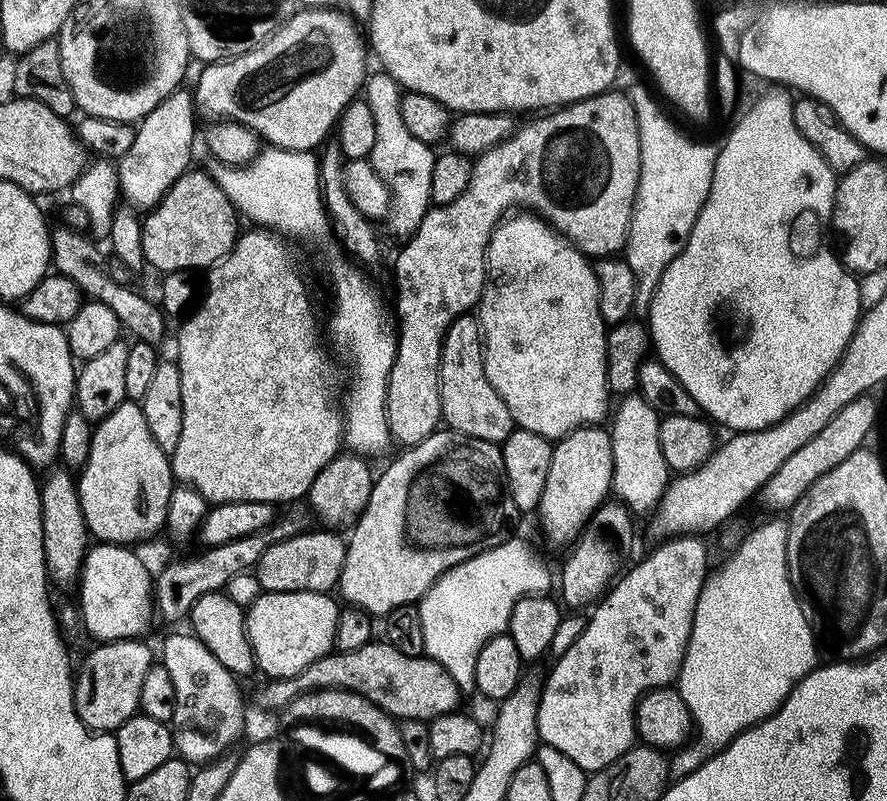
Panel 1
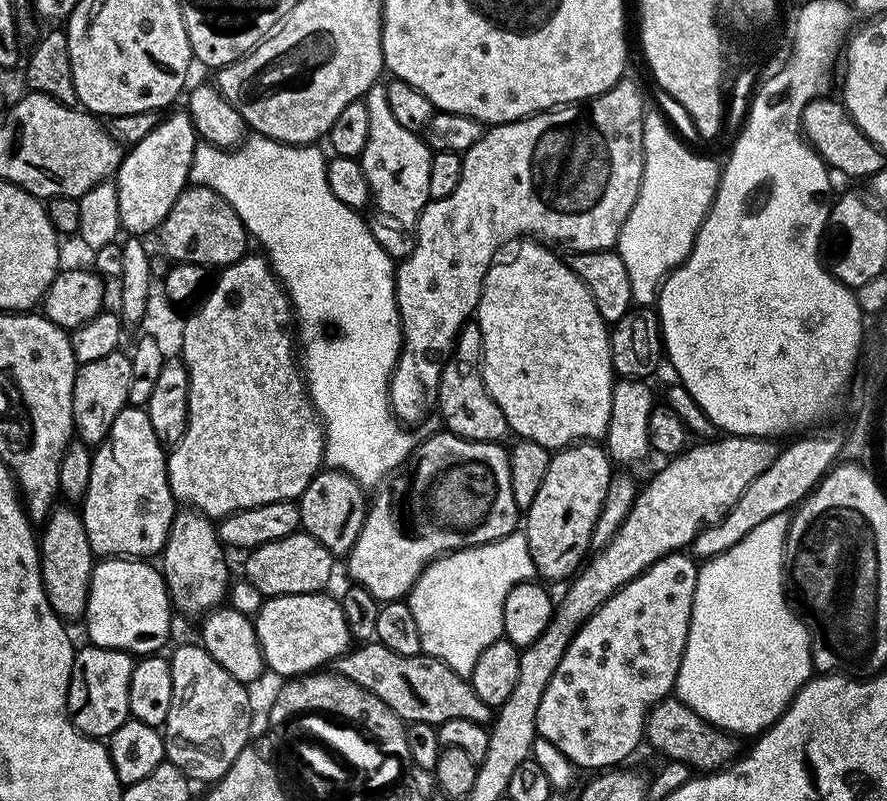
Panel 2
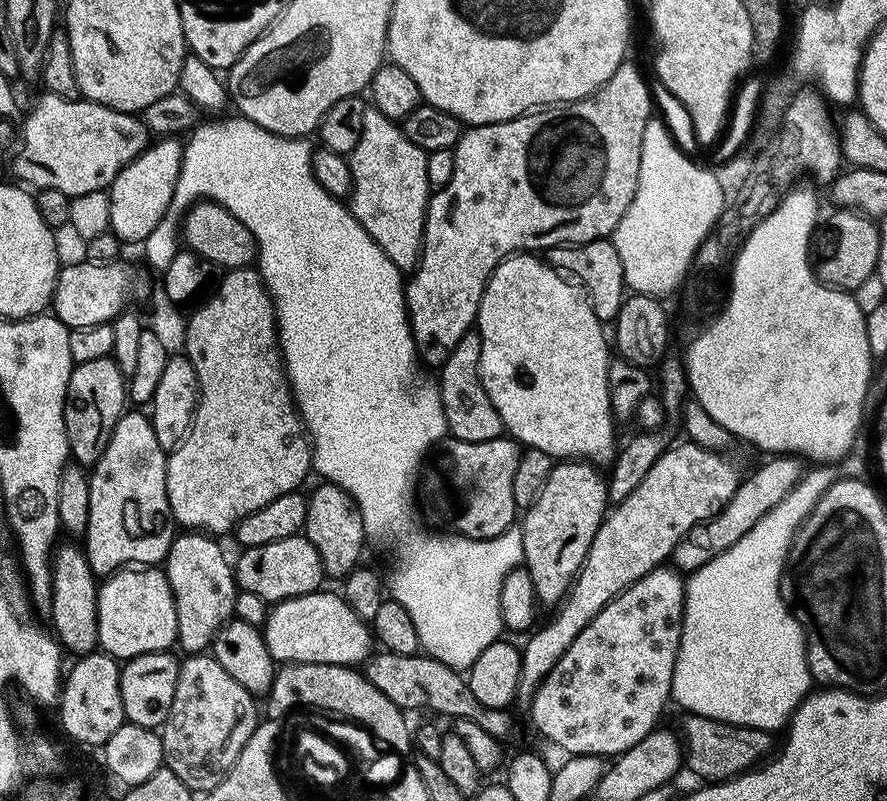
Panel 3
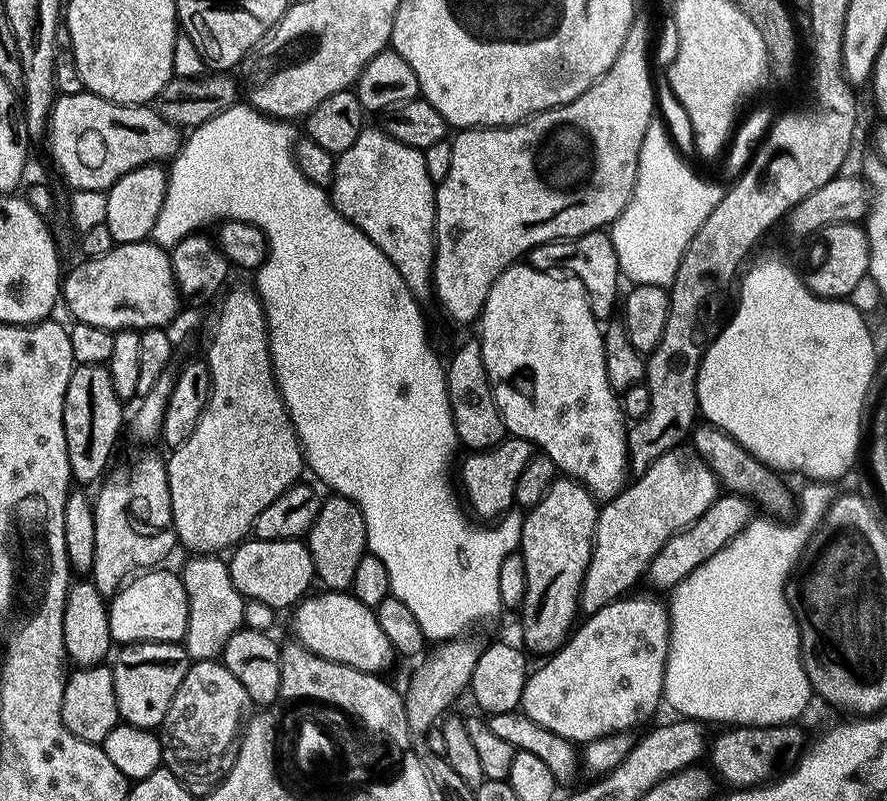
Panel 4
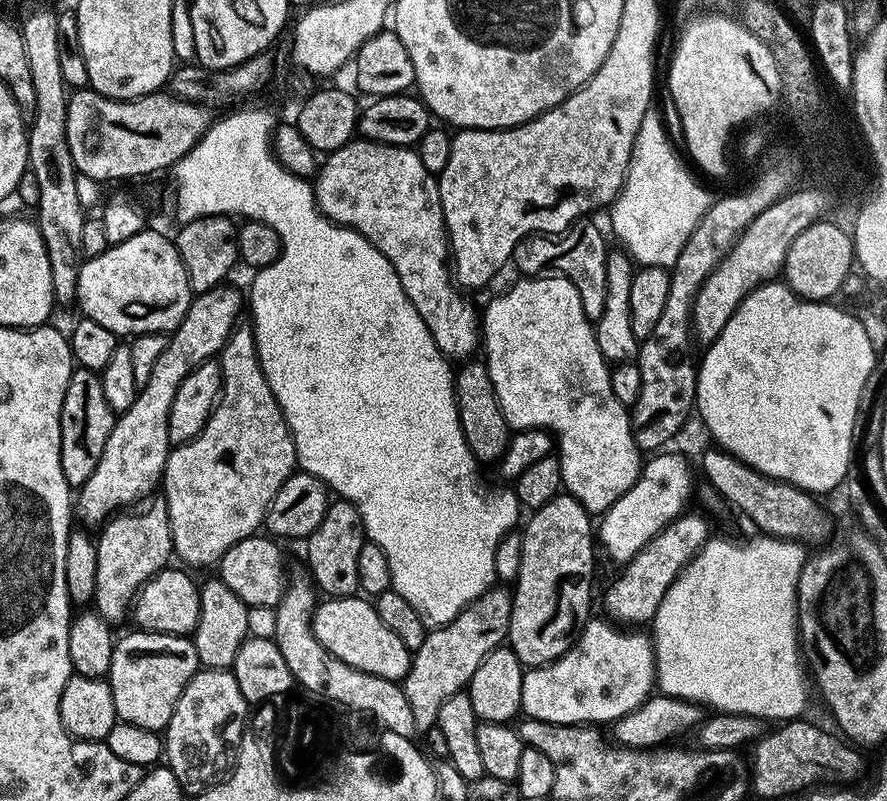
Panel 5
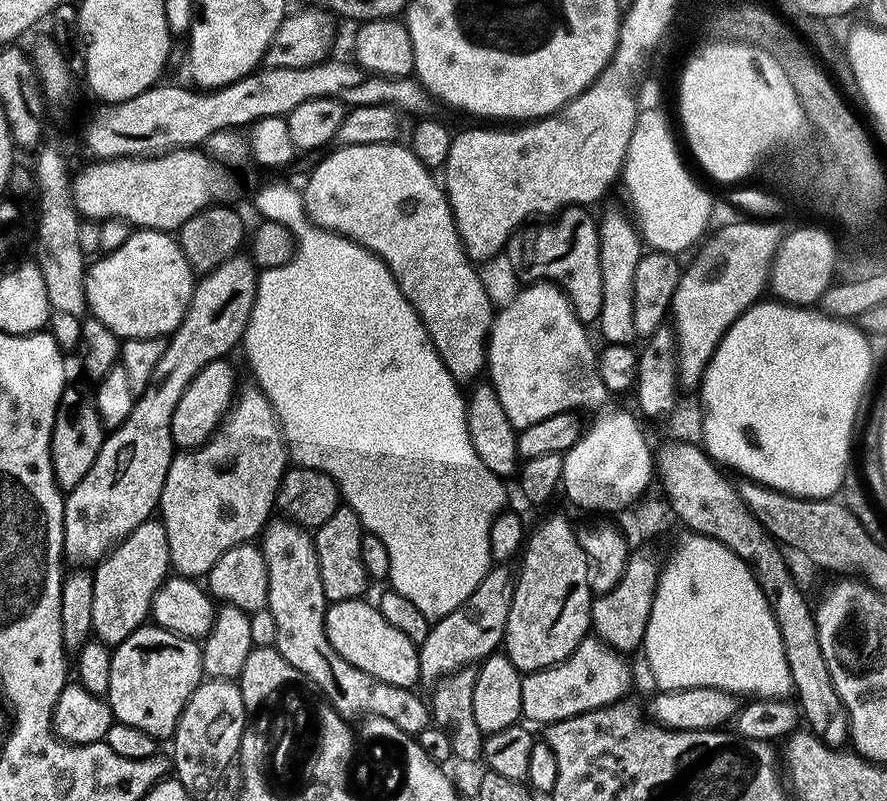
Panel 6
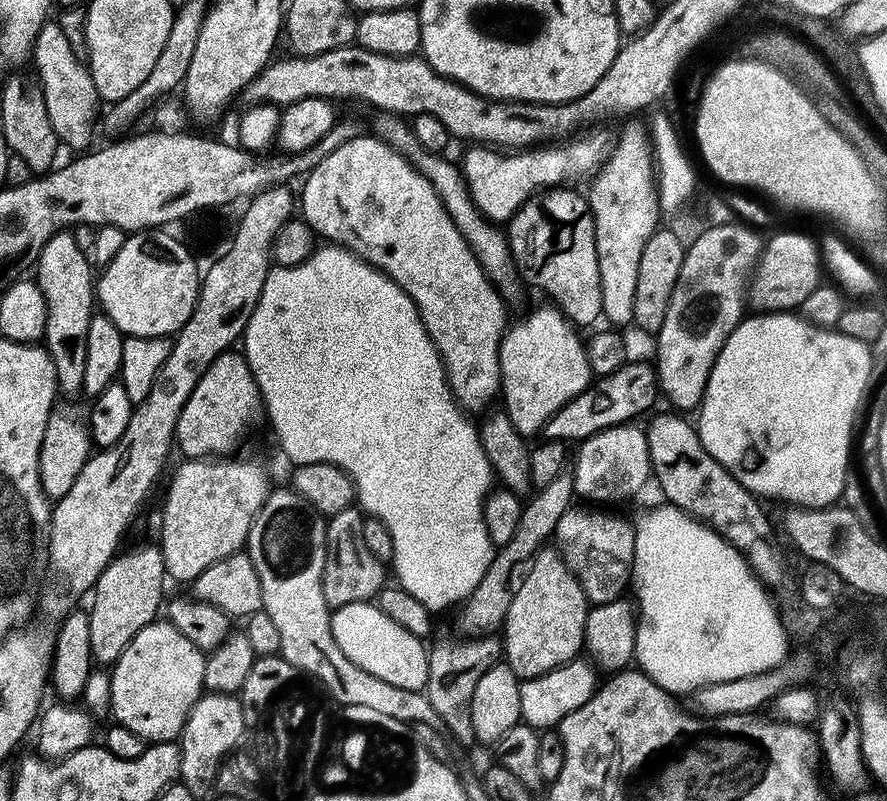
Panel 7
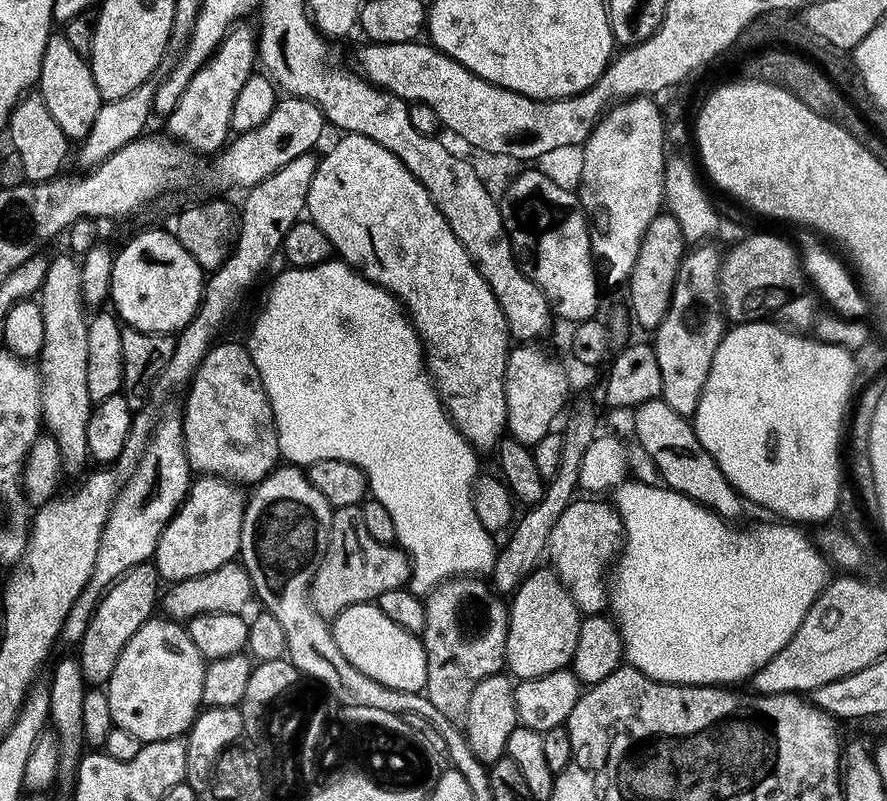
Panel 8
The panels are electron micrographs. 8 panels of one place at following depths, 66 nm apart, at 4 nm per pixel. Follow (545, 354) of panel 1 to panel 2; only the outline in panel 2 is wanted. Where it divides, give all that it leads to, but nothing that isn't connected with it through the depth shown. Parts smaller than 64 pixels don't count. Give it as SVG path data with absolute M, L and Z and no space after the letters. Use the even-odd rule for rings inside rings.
M524 242L519 245L520 249L513 254L512 260L501 259L493 263L489 268L482 294L480 295L480 305L474 313L475 323L479 324L482 330L482 342L484 343L484 358L482 361L482 371L486 390L494 402L498 402L498 410L506 414L506 422L509 429L521 440L533 440L549 450L559 450L567 448L569 444L577 442L596 442L607 437L608 423L610 422L610 394L614 383L614 373L612 370L612 355L610 354L609 325L604 323L602 314L598 314L598 306L594 306L594 298L590 294L588 287L574 274L574 270L568 265L567 259L555 256L551 247L540 242Z

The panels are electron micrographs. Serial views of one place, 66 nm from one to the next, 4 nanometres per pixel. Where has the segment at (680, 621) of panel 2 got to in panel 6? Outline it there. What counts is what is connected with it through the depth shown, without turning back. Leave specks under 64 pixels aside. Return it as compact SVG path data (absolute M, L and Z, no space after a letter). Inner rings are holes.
M598 638L585 639L584 643L579 644L560 664L555 664L549 668L543 668L537 672L527 673L521 679L522 694L520 695L520 711L523 719L537 720L540 726L553 724L555 720L565 720L571 716L577 716L583 712L589 712L595 708L607 708L608 705L614 704L625 699L628 687L632 684L632 672L628 669L628 664L623 655L615 652L607 644L601 642Z

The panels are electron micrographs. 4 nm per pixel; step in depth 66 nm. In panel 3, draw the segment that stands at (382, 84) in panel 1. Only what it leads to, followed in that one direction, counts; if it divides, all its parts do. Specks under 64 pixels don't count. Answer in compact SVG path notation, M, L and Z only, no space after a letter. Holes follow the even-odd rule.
M371 106L365 107L362 114L362 134L358 138L358 146L347 157L352 175L352 190L350 193L350 207L354 218L378 242L378 246L394 262L394 266L401 270L412 270L419 265L420 249L424 239L424 220L428 217L428 202L430 187L427 180L428 153L423 152L404 133L403 127L397 121L386 118Z

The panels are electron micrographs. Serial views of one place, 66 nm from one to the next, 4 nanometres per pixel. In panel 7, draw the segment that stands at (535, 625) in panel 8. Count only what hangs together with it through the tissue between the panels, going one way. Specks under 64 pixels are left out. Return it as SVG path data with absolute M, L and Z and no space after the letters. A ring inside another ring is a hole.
M546 551L532 556L502 625L503 659L521 681L573 663L584 648L584 627L590 607L587 594L557 553Z

